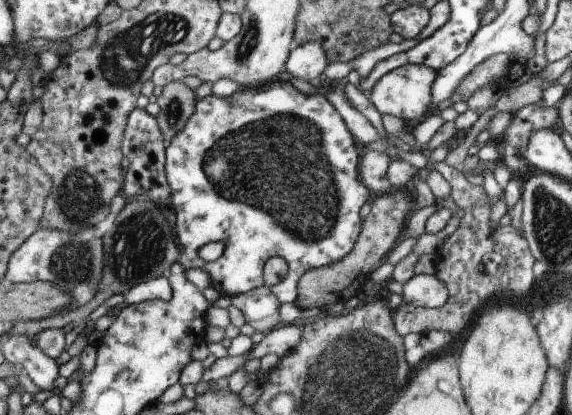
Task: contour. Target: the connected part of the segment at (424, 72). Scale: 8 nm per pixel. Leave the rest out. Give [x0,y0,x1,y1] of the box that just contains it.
[370,64,438,124]

